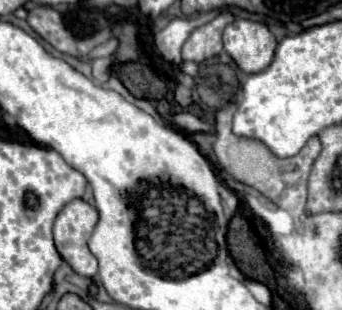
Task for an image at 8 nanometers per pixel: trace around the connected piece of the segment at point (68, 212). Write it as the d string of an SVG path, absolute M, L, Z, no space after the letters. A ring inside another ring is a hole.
M85 200L69 202L55 220L55 246L69 266L85 276L97 276L97 258L91 254L87 242L99 222L99 212Z

